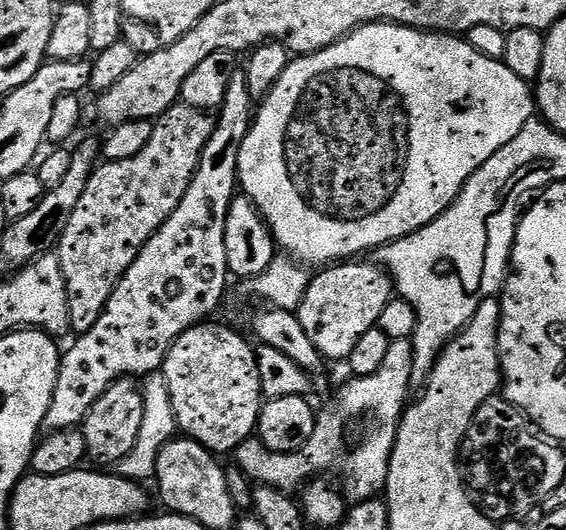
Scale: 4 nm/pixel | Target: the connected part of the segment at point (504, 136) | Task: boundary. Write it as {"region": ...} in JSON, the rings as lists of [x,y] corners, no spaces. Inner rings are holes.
{"region":[[[366,24],[362,28],[357,28],[356,31],[351,32],[349,36],[337,42],[337,44],[330,45],[329,48],[324,48],[321,52],[309,52],[307,54],[300,54],[295,57],[288,65],[282,74],[282,78],[278,80],[271,91],[268,92],[263,102],[259,105],[258,111],[255,113],[252,128],[246,134],[246,138],[242,144],[240,157],[238,158],[238,166],[240,167],[238,173],[238,184],[242,189],[243,195],[247,196],[249,200],[253,200],[256,204],[256,209],[260,211],[265,222],[268,223],[268,228],[272,231],[272,238],[276,241],[281,249],[284,248],[289,257],[295,258],[297,261],[303,262],[305,265],[313,266],[312,264],[320,264],[316,266],[328,266],[333,262],[348,262],[356,256],[359,252],[371,253],[373,250],[384,247],[385,244],[394,242],[398,238],[406,238],[410,234],[414,234],[418,230],[422,230],[422,226],[426,226],[430,222],[434,222],[434,218],[438,218],[446,209],[449,208],[453,202],[460,197],[461,190],[466,186],[466,182],[483,166],[483,164],[490,159],[498,150],[502,150],[502,146],[506,146],[506,142],[510,142],[514,138],[518,138],[518,134],[526,126],[526,122],[534,119],[534,113],[537,111],[536,101],[534,99],[533,89],[530,87],[529,81],[518,78],[518,74],[514,74],[514,70],[510,70],[505,66],[503,60],[495,60],[494,58],[486,58],[486,54],[482,54],[478,50],[474,50],[474,46],[468,43],[467,39],[461,38],[456,34],[445,34],[443,32],[426,32],[418,28],[408,28],[404,24]],[[396,92],[404,99],[404,108],[408,111],[408,116],[412,121],[408,124],[408,156],[404,152],[396,152]],[[376,168],[380,168],[381,176],[376,177]]]}

